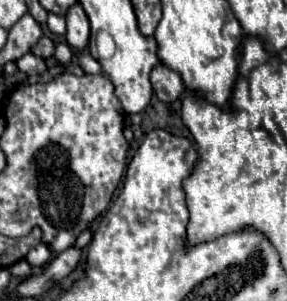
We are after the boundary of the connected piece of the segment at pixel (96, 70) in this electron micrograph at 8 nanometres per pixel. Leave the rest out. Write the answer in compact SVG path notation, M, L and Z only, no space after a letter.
M84 51L79 55L79 65L85 73L100 74L103 73L100 63L92 58L89 52Z

